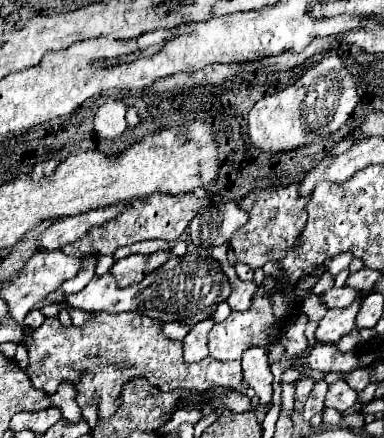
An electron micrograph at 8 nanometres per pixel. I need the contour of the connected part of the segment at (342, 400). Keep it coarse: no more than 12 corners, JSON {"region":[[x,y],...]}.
{"region":[[343,379],[329,385],[325,407],[345,411],[357,401]]}

